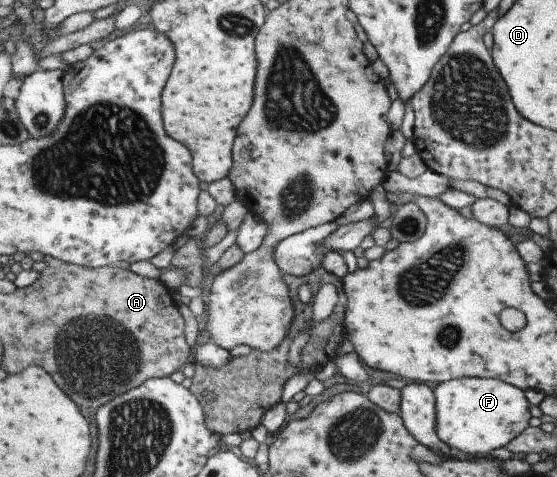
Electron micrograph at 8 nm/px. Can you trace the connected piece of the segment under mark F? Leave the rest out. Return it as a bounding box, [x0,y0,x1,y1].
[436,377,532,454]

